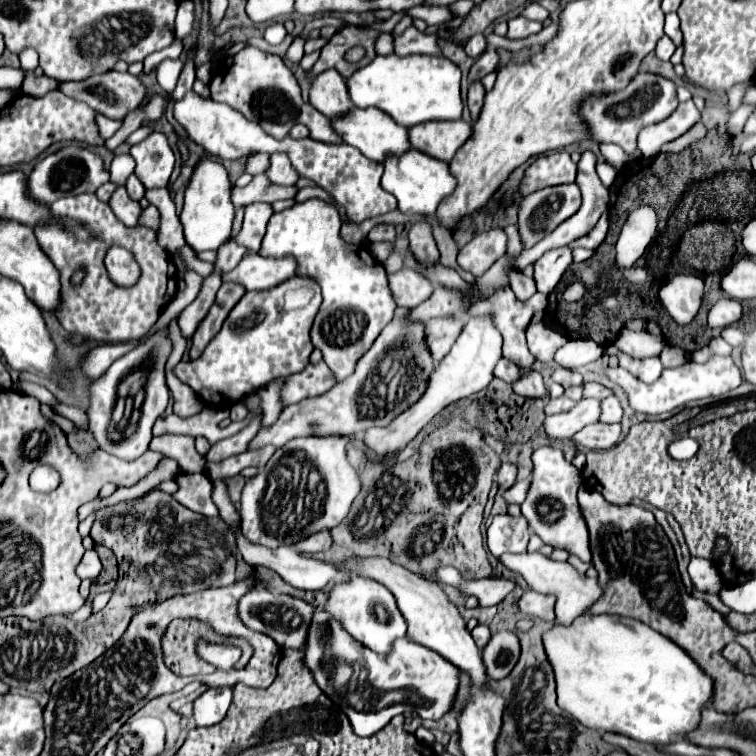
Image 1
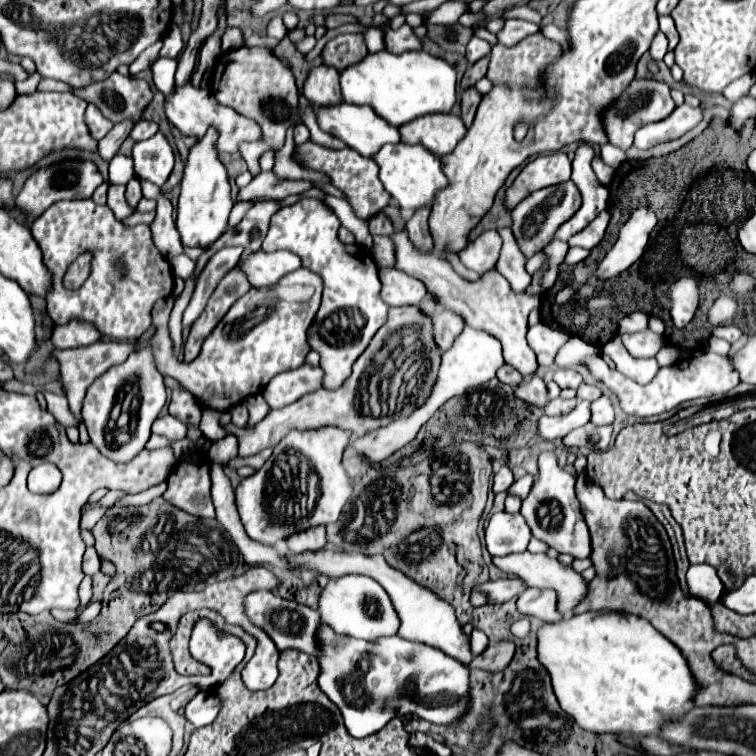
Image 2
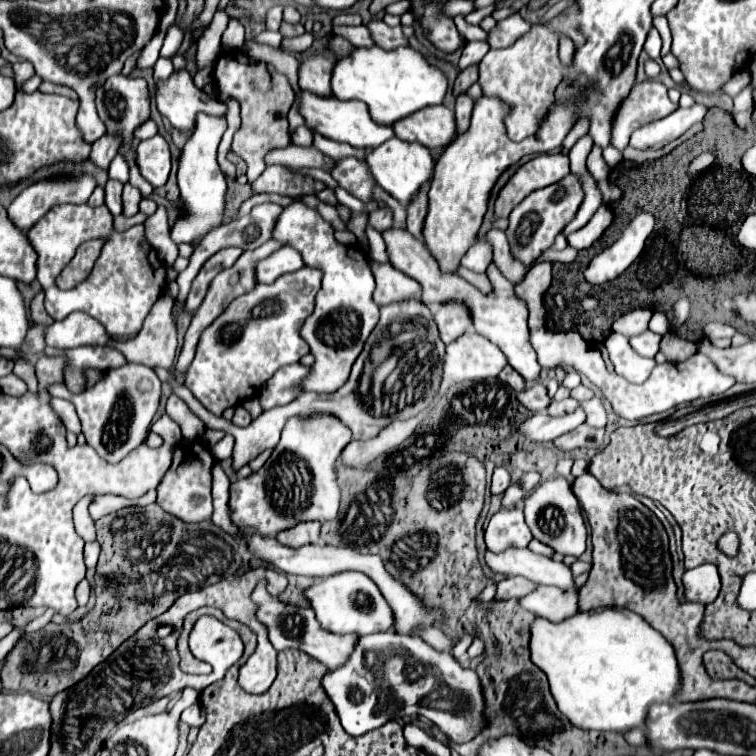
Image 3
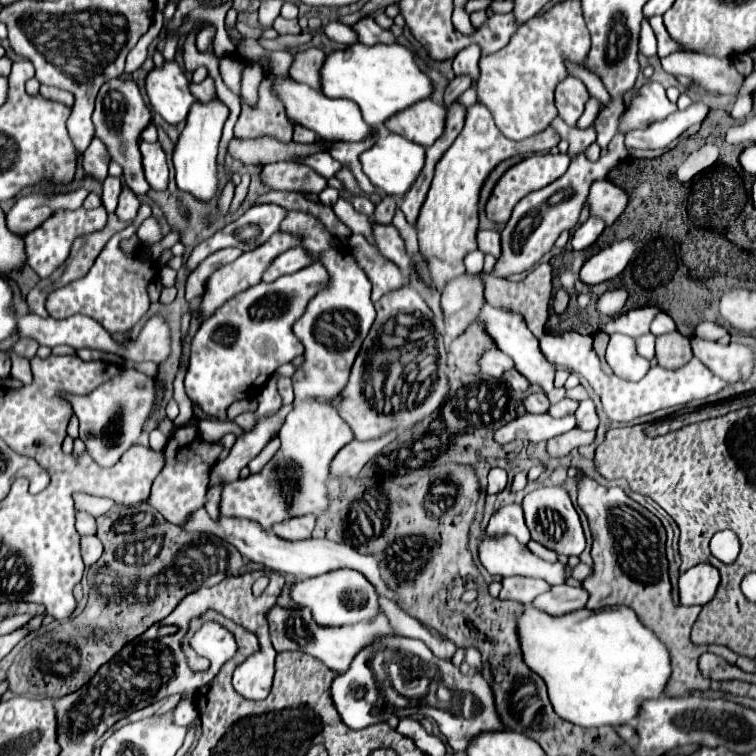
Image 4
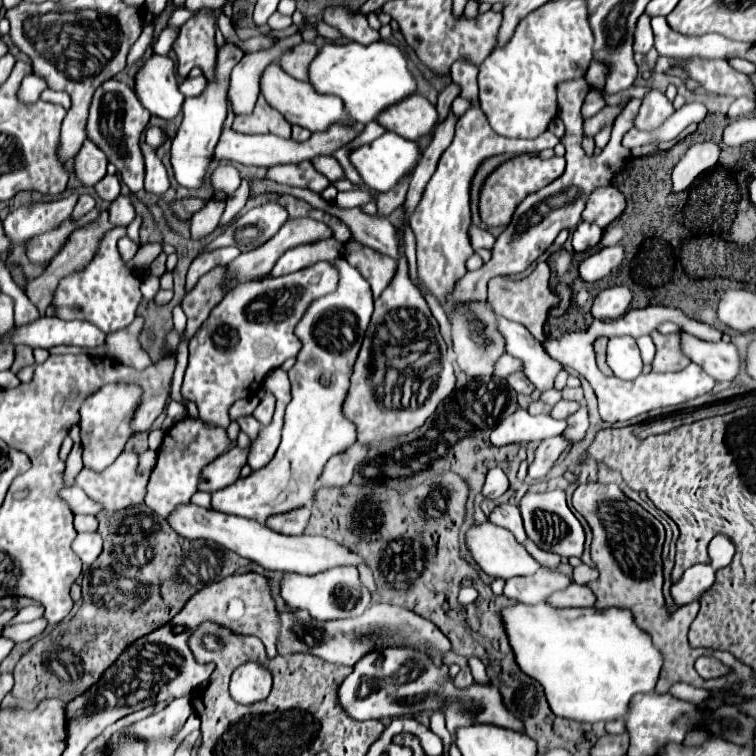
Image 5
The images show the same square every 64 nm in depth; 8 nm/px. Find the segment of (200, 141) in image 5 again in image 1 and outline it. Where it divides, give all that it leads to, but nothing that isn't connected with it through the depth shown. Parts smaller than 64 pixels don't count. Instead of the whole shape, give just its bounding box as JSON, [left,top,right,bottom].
[180,158,234,252]

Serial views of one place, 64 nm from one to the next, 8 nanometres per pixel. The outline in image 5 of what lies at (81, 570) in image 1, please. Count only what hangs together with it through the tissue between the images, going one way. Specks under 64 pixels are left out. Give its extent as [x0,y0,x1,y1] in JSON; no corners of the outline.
[72,532,102,566]

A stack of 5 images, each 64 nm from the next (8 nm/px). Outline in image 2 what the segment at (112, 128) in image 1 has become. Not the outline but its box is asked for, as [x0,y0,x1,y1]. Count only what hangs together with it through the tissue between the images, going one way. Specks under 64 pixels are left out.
[84,104,114,140]

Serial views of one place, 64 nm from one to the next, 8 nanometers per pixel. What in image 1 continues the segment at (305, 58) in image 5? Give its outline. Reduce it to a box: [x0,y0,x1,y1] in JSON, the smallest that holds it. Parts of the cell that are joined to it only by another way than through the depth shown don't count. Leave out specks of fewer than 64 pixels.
[310,70,354,118]

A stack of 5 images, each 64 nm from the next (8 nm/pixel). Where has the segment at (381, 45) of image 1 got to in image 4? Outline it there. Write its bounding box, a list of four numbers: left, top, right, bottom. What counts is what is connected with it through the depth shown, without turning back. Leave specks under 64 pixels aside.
[324,22,358,44]

